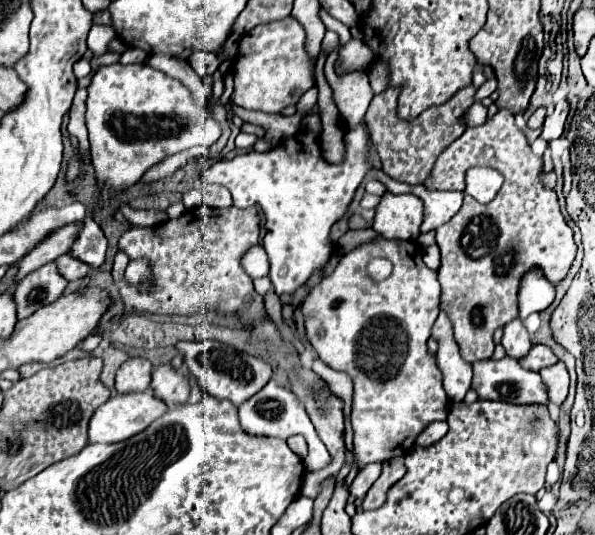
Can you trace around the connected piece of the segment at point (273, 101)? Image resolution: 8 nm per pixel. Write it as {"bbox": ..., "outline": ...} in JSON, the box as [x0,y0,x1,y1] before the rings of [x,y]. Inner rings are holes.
{"bbox":[234,17,314,113],"outline":[[[286,17],[282,21],[258,25],[240,39],[240,51],[234,61],[234,103],[244,109],[280,113],[288,105],[296,105],[298,99],[314,85],[312,59],[304,49],[306,33],[302,25]]]}

